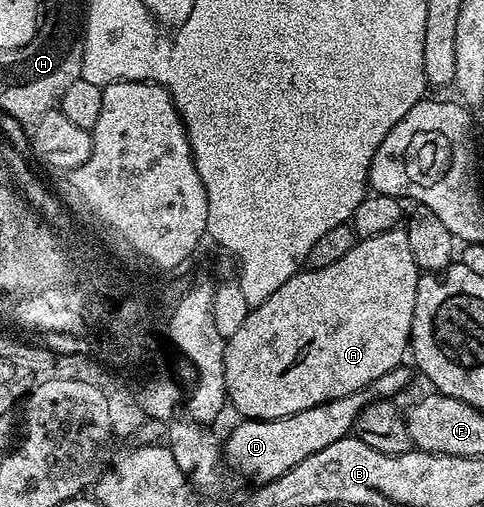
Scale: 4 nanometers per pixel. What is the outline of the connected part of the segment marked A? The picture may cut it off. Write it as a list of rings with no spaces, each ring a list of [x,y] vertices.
[[[400,226],[386,230],[386,234],[378,234],[365,240],[357,239],[350,254],[338,258],[338,262],[334,262],[331,266],[297,272],[290,278],[290,282],[286,282],[286,286],[278,286],[278,290],[274,290],[274,294],[270,294],[270,298],[266,298],[266,302],[251,309],[246,322],[242,322],[242,326],[238,326],[238,330],[233,336],[227,337],[224,346],[224,381],[228,391],[227,403],[231,407],[233,404],[241,412],[239,415],[245,420],[273,420],[290,414],[298,414],[298,410],[310,410],[310,406],[318,406],[322,402],[330,402],[334,398],[342,398],[346,394],[365,391],[378,378],[382,378],[382,374],[401,367],[403,360],[400,359],[409,351],[416,287],[421,275],[419,266],[414,262],[414,254],[410,254],[410,238],[406,238],[404,228]]]

